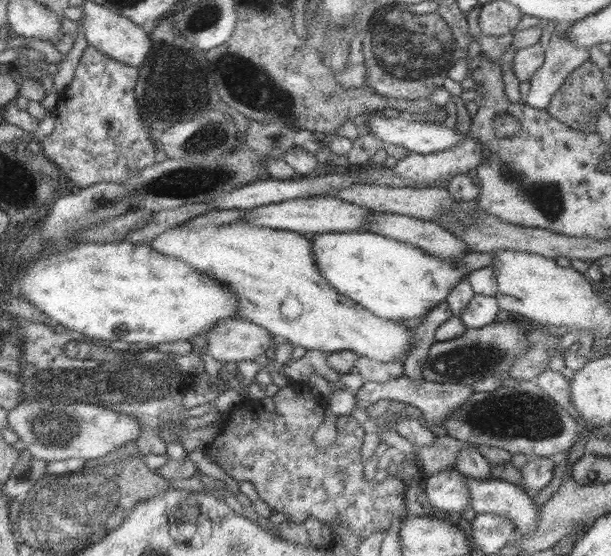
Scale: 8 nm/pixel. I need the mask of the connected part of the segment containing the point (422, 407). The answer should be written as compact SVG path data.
M400 375L394 380L389 380L382 384L378 382L363 380L362 385L354 394L356 402L356 408L352 410L351 416L356 420L356 423L363 424L367 421L366 408L369 405L375 404L380 399L392 399L396 402L406 402L418 410L421 411L421 418L428 424L434 426L442 426L442 423L446 421L446 417L456 409L460 407L464 400L472 394L472 388L470 385L462 384L460 382L428 382L427 380L410 380L403 375Z

